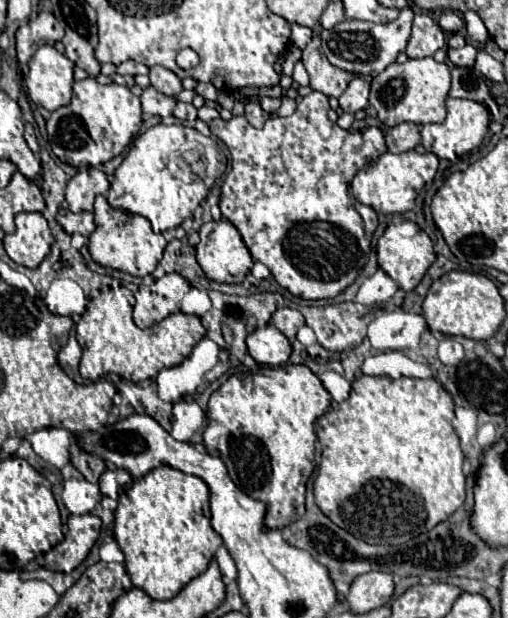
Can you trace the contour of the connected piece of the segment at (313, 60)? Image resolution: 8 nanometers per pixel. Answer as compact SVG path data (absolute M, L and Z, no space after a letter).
M315 35L311 39L311 43L303 49L303 63L305 63L305 69L311 79L309 87L313 91L325 93L327 97L339 97L347 89L347 83L353 77L351 73L333 67L325 59L325 55L321 53L321 37L319 35Z

